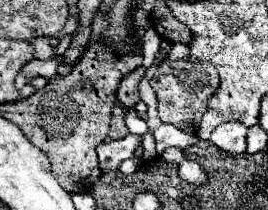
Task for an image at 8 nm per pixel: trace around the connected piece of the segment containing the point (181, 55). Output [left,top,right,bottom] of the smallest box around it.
[150,43,218,133]

